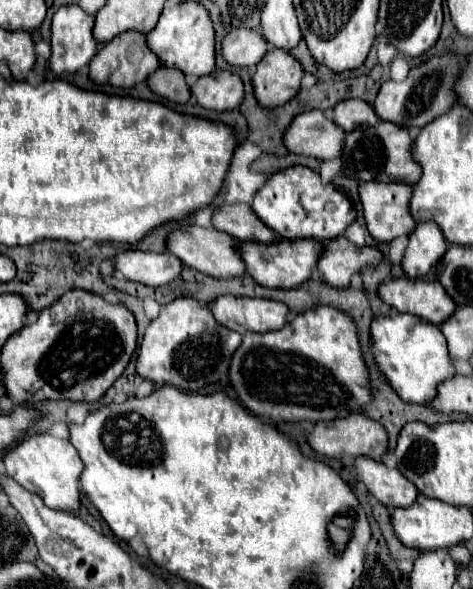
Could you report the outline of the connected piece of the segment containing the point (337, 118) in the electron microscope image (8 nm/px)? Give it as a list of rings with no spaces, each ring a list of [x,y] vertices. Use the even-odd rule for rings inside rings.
[[[345,99],[333,107],[333,121],[343,131],[365,129],[377,125],[377,117],[373,117],[373,109],[361,99]]]

